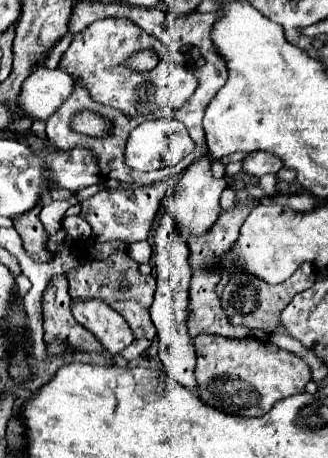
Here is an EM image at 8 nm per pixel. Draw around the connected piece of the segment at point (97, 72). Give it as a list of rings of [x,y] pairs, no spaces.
[[[106,17],[100,21],[90,23],[84,31],[76,33],[70,47],[64,51],[58,67],[64,69],[68,75],[72,75],[76,81],[80,81],[90,97],[94,97],[94,101],[114,107],[118,111],[122,111],[126,117],[134,117],[138,115],[142,109],[136,101],[136,87],[144,81],[152,81],[156,85],[156,69],[154,71],[134,71],[128,65],[128,59],[140,51],[160,51],[162,43],[140,31],[140,27],[136,27],[130,19],[114,19],[114,17]]]

